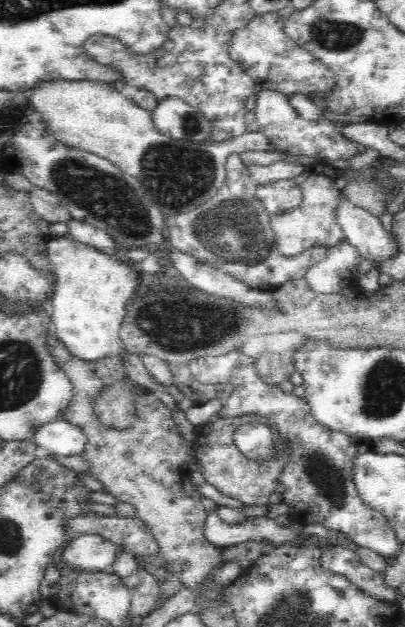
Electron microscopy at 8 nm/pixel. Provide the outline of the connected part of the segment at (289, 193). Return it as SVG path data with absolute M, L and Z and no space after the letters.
M293 179L258 186L256 196L270 218L300 206L301 201L300 188Z

